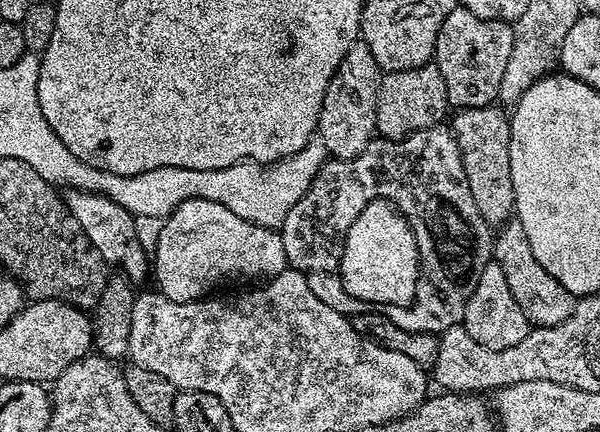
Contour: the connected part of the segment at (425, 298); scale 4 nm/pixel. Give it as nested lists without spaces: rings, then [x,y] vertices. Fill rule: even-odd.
[[[447,125],[431,126],[399,140],[377,136],[358,156],[332,158],[325,162],[306,196],[290,208],[290,216],[286,216],[278,231],[286,248],[289,267],[306,276],[310,292],[318,296],[322,304],[330,304],[330,308],[339,314],[351,316],[383,312],[388,300],[364,300],[354,294],[352,302],[340,294],[336,278],[342,236],[358,210],[374,194],[396,198],[396,204],[412,218],[428,278],[428,286],[420,286],[420,308],[416,312],[390,308],[388,319],[398,324],[398,328],[434,335],[451,326],[461,325],[466,300],[470,300],[470,292],[474,292],[474,284],[478,284],[482,268],[493,261],[494,234],[474,204],[470,184],[466,184],[456,137]]]

